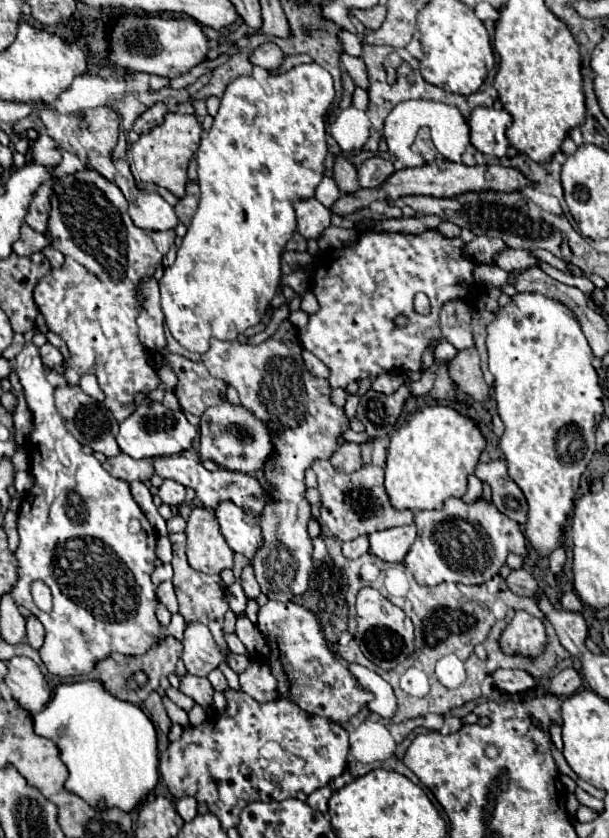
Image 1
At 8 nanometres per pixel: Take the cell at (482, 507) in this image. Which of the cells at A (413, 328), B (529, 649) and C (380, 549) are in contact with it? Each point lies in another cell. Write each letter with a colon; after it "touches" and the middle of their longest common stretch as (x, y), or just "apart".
A: apart
B: apart
C: touches (412, 542)

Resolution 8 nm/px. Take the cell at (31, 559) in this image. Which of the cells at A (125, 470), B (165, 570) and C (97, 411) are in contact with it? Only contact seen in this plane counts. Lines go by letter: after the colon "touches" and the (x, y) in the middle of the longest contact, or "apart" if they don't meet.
A: touches (114, 476)
B: touches (151, 578)
C: touches (64, 420)

